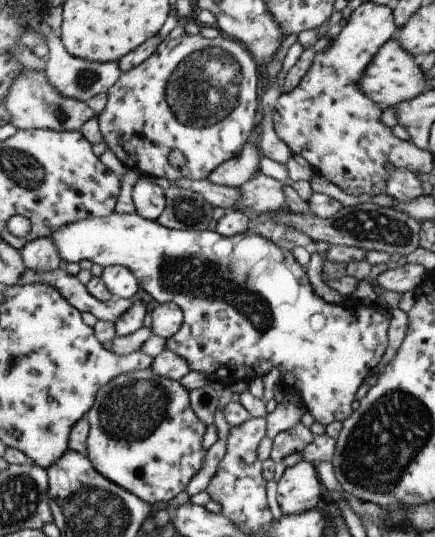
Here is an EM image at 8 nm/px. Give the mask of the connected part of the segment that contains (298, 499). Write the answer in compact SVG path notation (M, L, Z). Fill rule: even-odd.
M302 460L300 463L286 468L276 481L275 499L284 516L296 515L316 508L316 502L320 499L320 483L318 483L317 473L313 465Z

